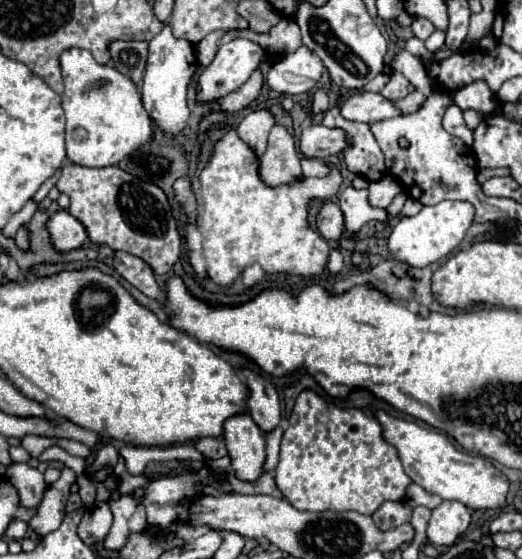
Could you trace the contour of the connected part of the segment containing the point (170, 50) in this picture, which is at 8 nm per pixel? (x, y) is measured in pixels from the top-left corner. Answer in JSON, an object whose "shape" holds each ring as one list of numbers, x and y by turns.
{"shape":[[168,25,150,41,146,73,144,73,144,81,140,87,140,97,142,97,144,109,150,115,152,123,166,137,176,137,186,127,186,121,190,117,186,93,188,93,188,83,196,69,198,69,198,63,196,63,194,47,184,39,176,39]]}

